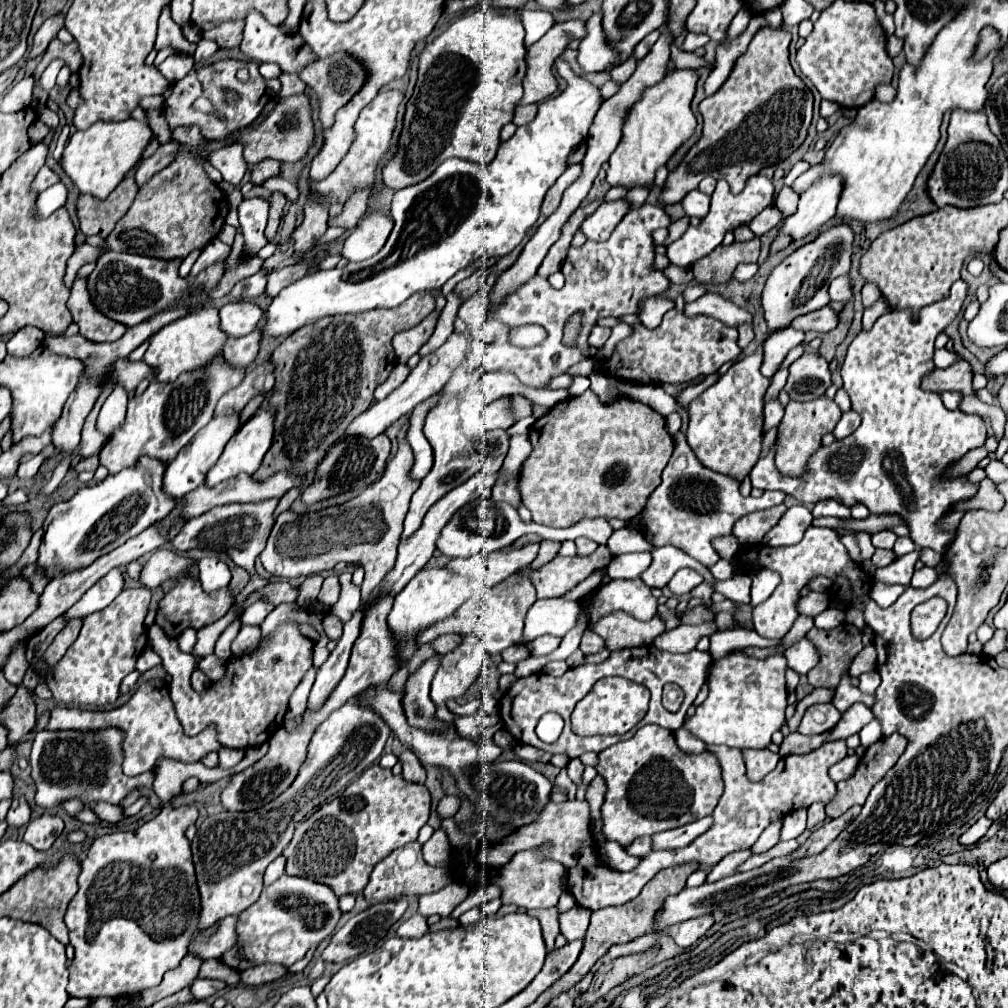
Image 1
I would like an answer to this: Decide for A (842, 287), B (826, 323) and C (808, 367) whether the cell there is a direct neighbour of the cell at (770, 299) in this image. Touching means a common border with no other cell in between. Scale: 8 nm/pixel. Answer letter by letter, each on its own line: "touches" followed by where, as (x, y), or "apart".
A: touches (830, 284)
B: touches (808, 313)
C: apart

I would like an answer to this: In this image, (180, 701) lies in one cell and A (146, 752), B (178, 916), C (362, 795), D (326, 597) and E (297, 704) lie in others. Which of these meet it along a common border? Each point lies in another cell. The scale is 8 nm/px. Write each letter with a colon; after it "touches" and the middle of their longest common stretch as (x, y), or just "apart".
A: touches (183, 727)
B: touches (255, 745)
C: apart
D: apart
E: touches (293, 691)

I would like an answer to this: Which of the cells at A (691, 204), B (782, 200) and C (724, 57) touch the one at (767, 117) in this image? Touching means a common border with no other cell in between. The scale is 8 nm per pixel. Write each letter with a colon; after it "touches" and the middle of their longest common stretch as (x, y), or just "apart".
A: touches (687, 193)
B: apart
C: touches (738, 56)

